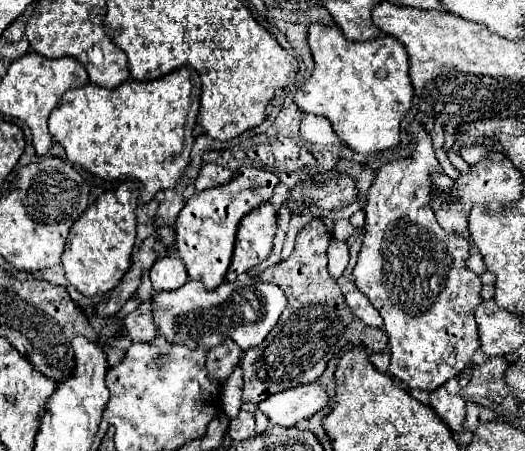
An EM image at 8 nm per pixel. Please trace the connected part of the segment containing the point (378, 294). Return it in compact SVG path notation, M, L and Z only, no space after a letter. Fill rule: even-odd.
M411 121L407 125L407 133L415 141L411 157L389 161L379 167L375 181L369 187L365 205L365 237L353 277L357 289L369 297L373 307L385 319L383 327L391 345L389 373L403 381L409 389L417 387L431 393L447 379L457 377L463 369L467 369L473 363L473 353L481 347L473 311L479 303L483 303L483 285L479 277L465 265L469 259L469 241L457 233L447 233L435 219L435 207L431 203L435 187L431 183L431 173L443 173L443 169L435 157L431 135L419 121Z

